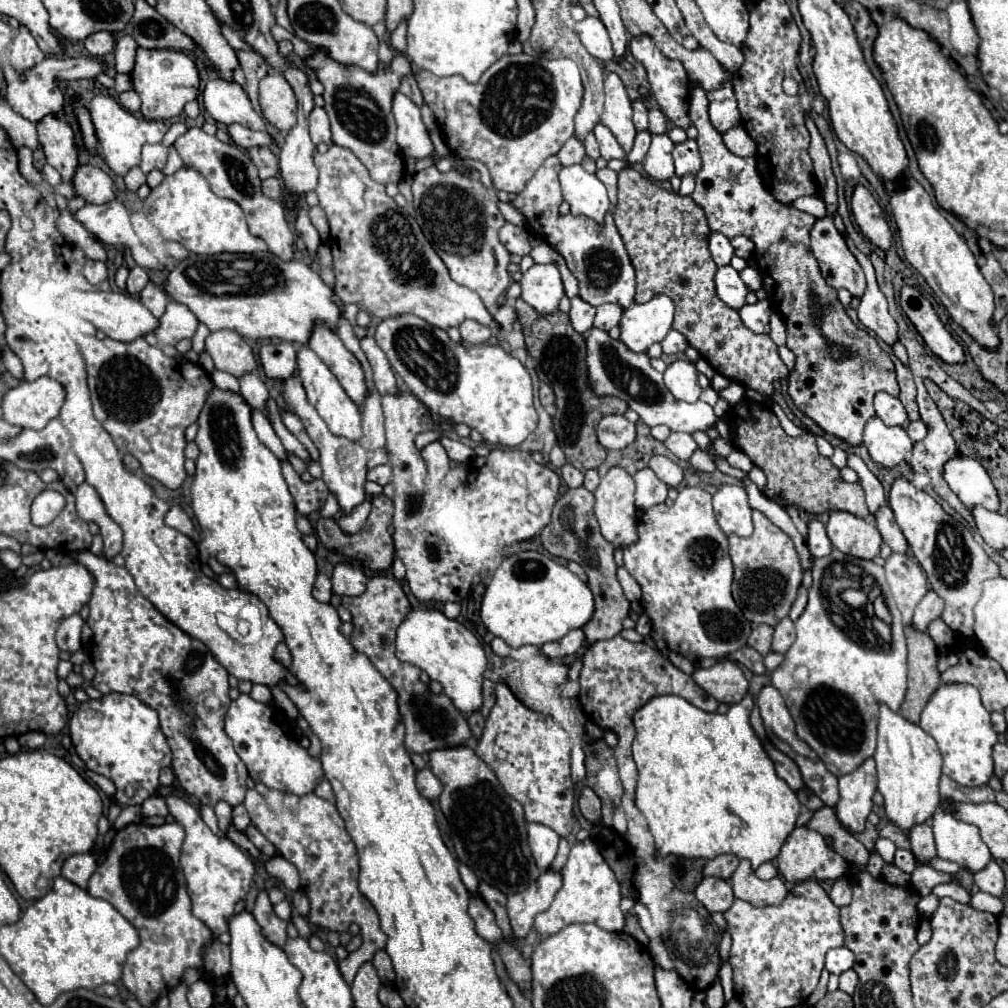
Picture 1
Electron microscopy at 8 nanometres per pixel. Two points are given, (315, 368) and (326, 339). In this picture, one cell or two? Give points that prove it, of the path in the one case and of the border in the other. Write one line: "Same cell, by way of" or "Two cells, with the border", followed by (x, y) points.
Two cells, with the border (306, 345), (329, 367), (347, 392), (347, 395), (360, 406)

